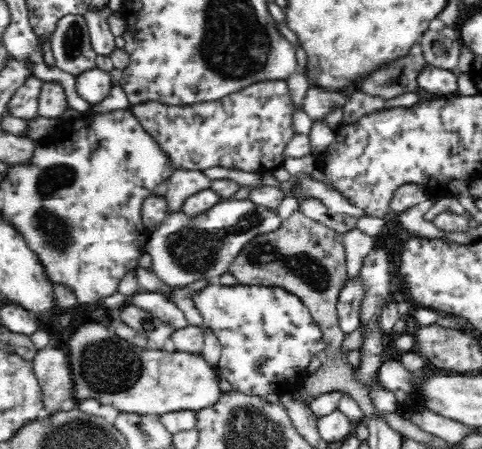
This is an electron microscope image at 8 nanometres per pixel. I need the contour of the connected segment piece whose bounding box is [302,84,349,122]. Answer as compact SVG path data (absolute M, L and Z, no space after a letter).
M312 84L302 100L302 110L315 121L323 121L335 106L343 108L348 101L349 93L328 91L324 87Z

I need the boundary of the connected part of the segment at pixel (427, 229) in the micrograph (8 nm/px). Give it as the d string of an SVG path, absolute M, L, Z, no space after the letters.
M435 199L420 202L420 204L399 213L397 217L399 223L417 236L430 239L442 238L446 231L438 228L432 221L424 219L424 215L434 205L434 202Z

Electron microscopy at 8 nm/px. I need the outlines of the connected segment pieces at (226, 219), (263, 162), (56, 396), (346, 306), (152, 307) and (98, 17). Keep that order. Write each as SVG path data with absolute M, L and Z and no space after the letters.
M222 200L219 204L202 211L198 216L189 217L182 211L169 214L160 226L150 231L145 252L151 258L151 270L168 286L185 287L196 280L217 281L222 274L229 272L229 266L234 262L240 250L258 234L272 232L280 228L282 218L268 207L253 204L250 200Z
M284 80L256 82L218 101L180 104L180 106L149 101L131 105L130 112L140 122L143 130L158 143L162 152L167 154L170 164L175 169L206 173L215 166L242 172L261 173L273 170L282 166L285 160L284 148L295 136L292 127L295 104L291 100Z
M48 346L37 351L31 363L40 383L45 412L50 416L60 411L62 402L74 398L66 351L59 347Z
M349 279L345 282L337 300L337 317L340 329L345 336L360 326L360 302L364 298L364 287L360 279Z
M140 290L133 294L130 300L132 305L151 312L162 323L170 325L173 330L180 330L189 325L184 313L164 293Z
M105 8L101 11L90 11L85 14L85 19L89 28L89 37L92 49L100 56L109 56L116 50L114 35L108 25L112 11Z

